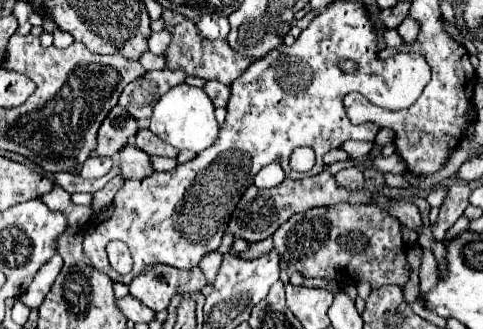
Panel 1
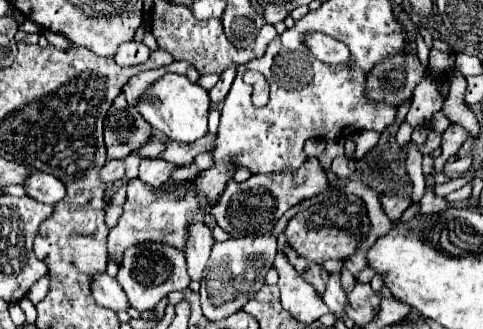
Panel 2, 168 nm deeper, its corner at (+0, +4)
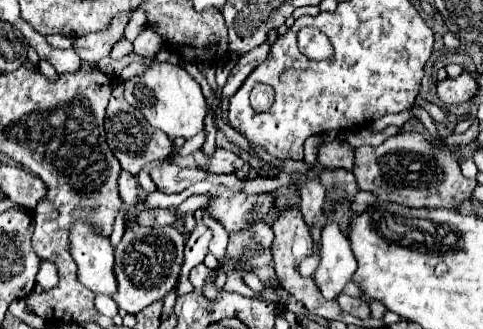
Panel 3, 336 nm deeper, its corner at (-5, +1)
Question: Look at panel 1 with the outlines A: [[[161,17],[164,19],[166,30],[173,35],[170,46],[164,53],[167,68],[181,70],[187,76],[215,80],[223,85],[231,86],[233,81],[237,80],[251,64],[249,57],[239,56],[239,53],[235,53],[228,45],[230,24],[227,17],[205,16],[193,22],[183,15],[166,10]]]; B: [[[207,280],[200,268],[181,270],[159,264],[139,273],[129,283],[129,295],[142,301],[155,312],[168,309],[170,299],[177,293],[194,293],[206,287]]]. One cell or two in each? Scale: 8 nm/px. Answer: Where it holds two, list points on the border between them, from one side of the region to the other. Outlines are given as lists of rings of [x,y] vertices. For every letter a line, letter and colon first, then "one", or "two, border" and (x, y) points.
A: two, border (195, 22), (194, 24), (207, 39), (226, 41)
B: one

